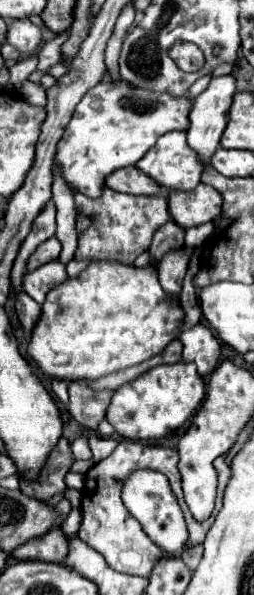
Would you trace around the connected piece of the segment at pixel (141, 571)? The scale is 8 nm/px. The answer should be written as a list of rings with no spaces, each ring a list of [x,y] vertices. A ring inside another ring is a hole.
[[[121,441],[121,443],[119,443],[119,447],[117,447],[117,449],[115,449],[107,459],[103,459],[103,461],[95,463],[95,465],[87,471],[87,475],[85,475],[85,487],[83,487],[83,497],[81,497],[81,515],[83,515],[83,521],[81,521],[81,527],[79,527],[79,537],[81,537],[85,543],[89,543],[93,549],[97,549],[97,551],[105,557],[105,561],[107,561],[107,565],[109,565],[111,569],[115,569],[115,571],[119,571],[119,573],[127,573],[127,575],[147,577],[147,575],[151,573],[151,569],[155,567],[155,563],[163,557],[163,551],[161,551],[155,543],[151,543],[151,539],[143,533],[143,529],[139,527],[139,523],[129,515],[129,511],[127,511],[121,503],[115,503],[115,493],[121,493],[123,479],[125,479],[129,473],[137,471],[137,469],[145,469],[145,467],[149,467],[149,469],[161,471],[161,473],[165,473],[165,475],[169,477],[171,487],[173,487],[173,493],[175,493],[175,495],[177,495],[177,499],[179,499],[179,505],[181,505],[181,509],[183,509],[183,513],[185,513],[185,521],[187,521],[187,527],[189,527],[189,545],[187,545],[185,549],[189,549],[189,547],[193,547],[193,545],[197,545],[197,543],[203,543],[203,539],[205,539],[205,535],[207,535],[209,527],[213,525],[213,521],[215,521],[215,517],[217,517],[217,513],[219,513],[219,509],[221,509],[221,499],[223,499],[223,491],[225,491],[225,487],[227,487],[227,483],[229,483],[231,469],[229,469],[229,465],[225,463],[225,459],[223,459],[223,457],[215,459],[215,469],[217,469],[217,475],[219,475],[217,505],[215,505],[213,515],[211,515],[207,521],[197,523],[197,521],[193,519],[193,515],[187,511],[187,503],[185,503],[185,499],[183,499],[181,475],[179,475],[179,467],[177,467],[177,463],[179,463],[179,453],[177,453],[175,449],[171,449],[171,447],[159,447],[159,445],[153,445],[153,447],[151,447],[151,445],[133,443],[133,441]]]

